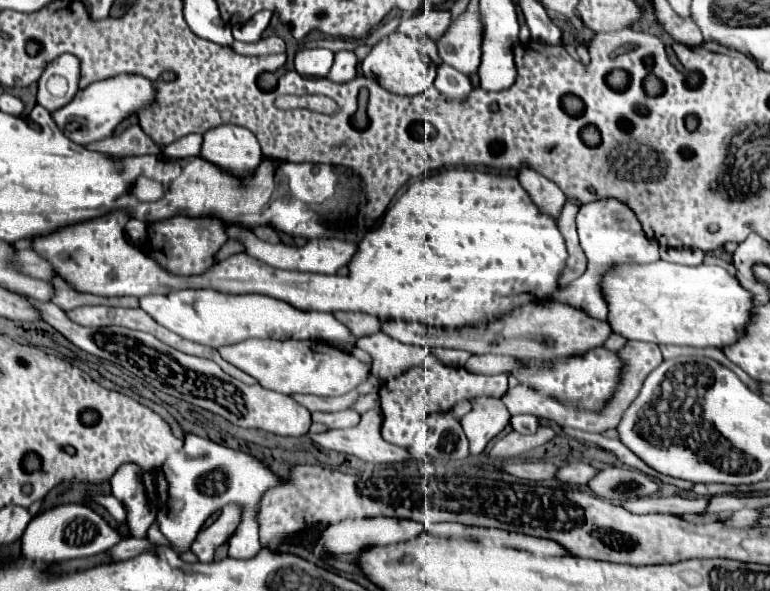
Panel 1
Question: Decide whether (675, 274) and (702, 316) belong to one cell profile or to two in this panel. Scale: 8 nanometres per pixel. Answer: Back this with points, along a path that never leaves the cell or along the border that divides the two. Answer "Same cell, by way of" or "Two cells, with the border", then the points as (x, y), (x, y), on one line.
Same cell, by way of (691, 296)

